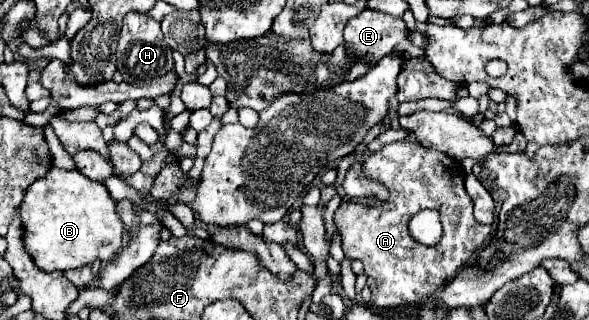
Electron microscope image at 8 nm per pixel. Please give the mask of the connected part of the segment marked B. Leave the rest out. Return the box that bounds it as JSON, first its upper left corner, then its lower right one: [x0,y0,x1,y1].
[22,166,124,272]

